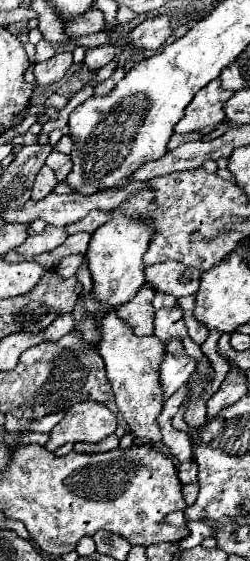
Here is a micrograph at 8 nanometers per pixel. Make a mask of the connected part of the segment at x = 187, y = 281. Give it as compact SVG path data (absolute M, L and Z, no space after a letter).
M165 261L161 265L151 265L145 269L145 279L155 289L169 293L173 297L195 295L201 281L201 271L187 267L177 261Z

